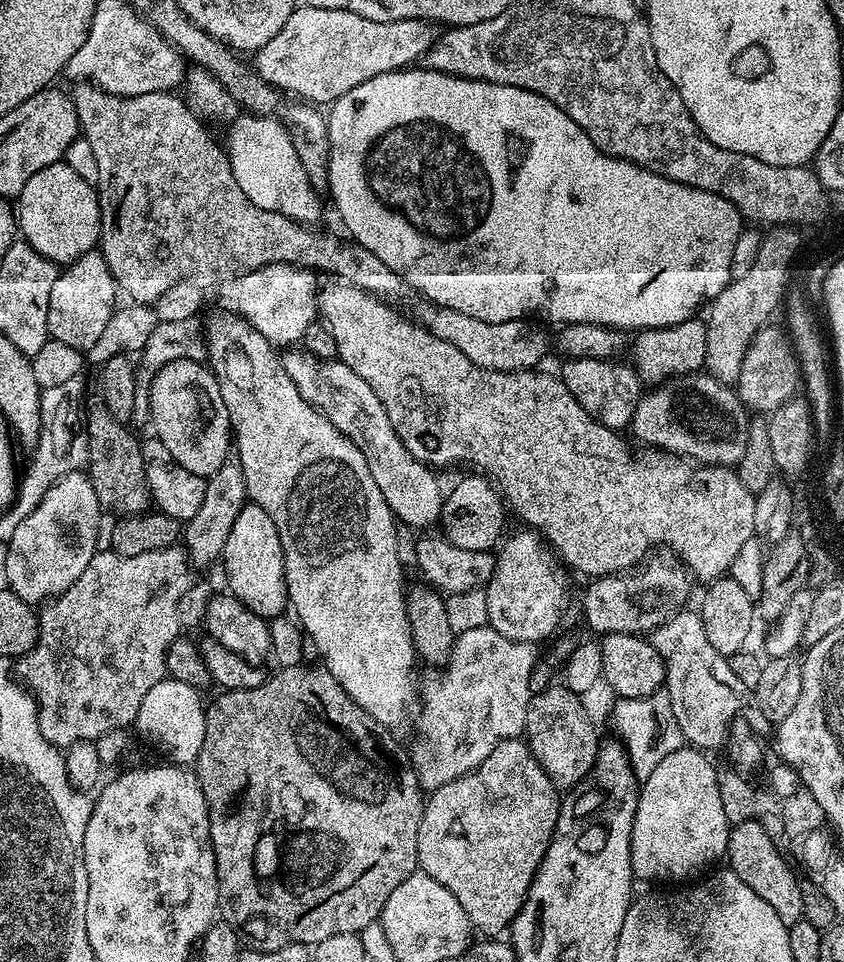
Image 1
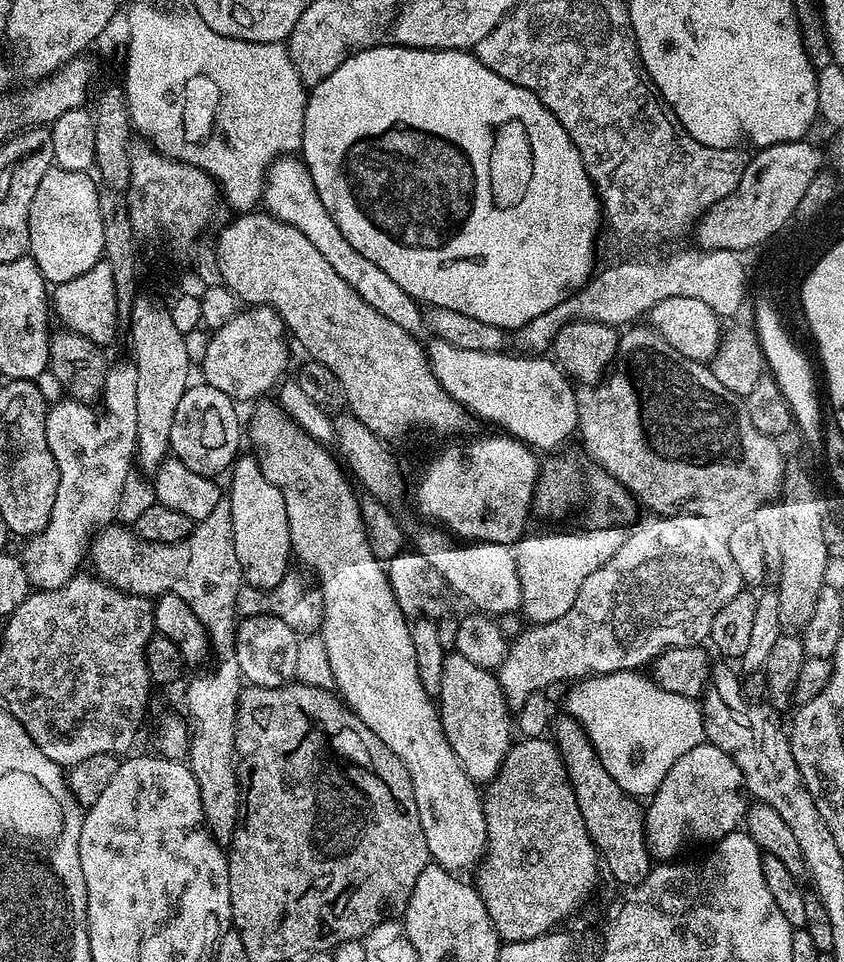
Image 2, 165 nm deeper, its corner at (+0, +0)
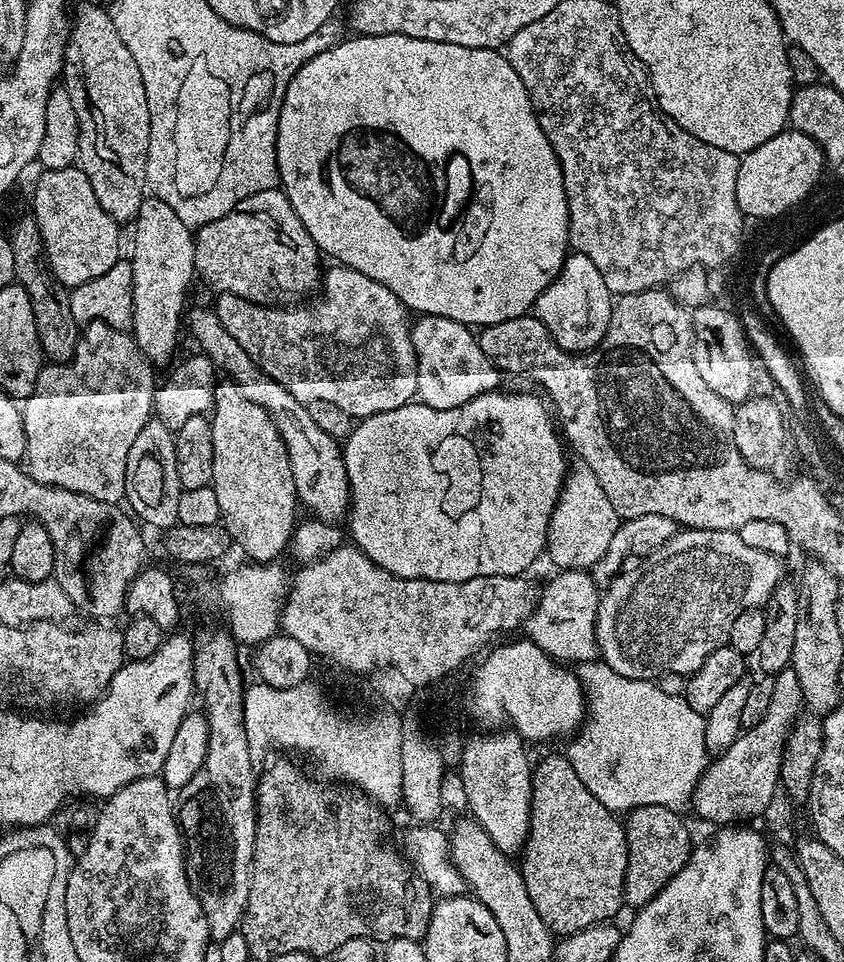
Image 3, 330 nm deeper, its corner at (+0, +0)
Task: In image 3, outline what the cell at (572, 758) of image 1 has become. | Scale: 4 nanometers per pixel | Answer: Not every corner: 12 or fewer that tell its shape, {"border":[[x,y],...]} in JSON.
{"border":[[666,806],[627,813],[624,903],[638,910],[686,866],[694,840]]}

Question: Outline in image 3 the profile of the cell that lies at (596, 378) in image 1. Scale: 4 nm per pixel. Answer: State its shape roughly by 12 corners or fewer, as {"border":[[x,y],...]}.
{"border":[[586,254],[565,256],[534,315],[559,348],[600,345],[614,294]]}

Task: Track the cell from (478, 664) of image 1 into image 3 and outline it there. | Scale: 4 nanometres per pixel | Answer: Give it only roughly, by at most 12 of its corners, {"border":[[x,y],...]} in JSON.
{"border":[[680,530],[603,589],[599,659],[687,678],[781,557]]}

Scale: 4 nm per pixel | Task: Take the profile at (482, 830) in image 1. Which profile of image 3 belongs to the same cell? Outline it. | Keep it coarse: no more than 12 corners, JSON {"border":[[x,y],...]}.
{"border":[[567,755],[532,770],[518,867],[561,937],[625,907],[626,834]]}

